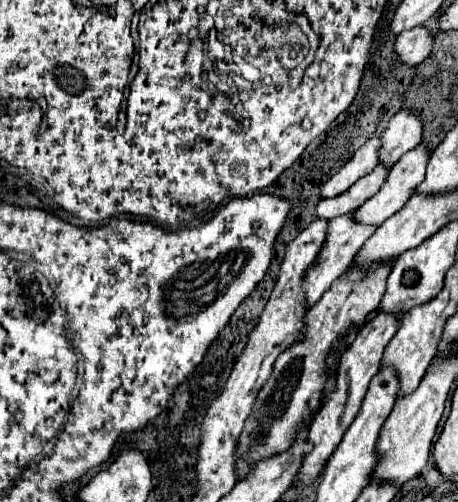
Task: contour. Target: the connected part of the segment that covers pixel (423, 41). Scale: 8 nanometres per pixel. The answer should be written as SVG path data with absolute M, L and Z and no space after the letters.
M415 26L397 36L395 52L401 62L417 66L427 58L427 54L431 54L433 44L435 44L435 34L431 34L429 28L425 26Z

